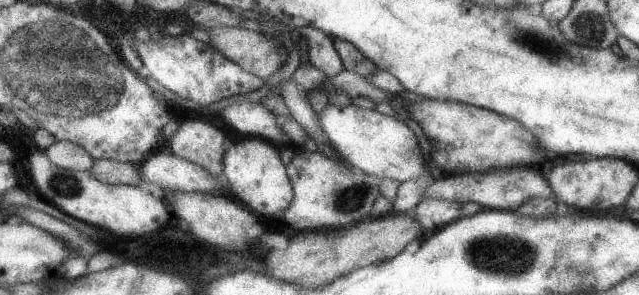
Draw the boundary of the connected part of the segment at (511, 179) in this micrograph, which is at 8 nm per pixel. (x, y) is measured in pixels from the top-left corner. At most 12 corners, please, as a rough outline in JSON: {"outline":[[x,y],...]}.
{"outline":[[535,167],[458,173],[431,181],[425,200],[514,211],[559,204]]}

